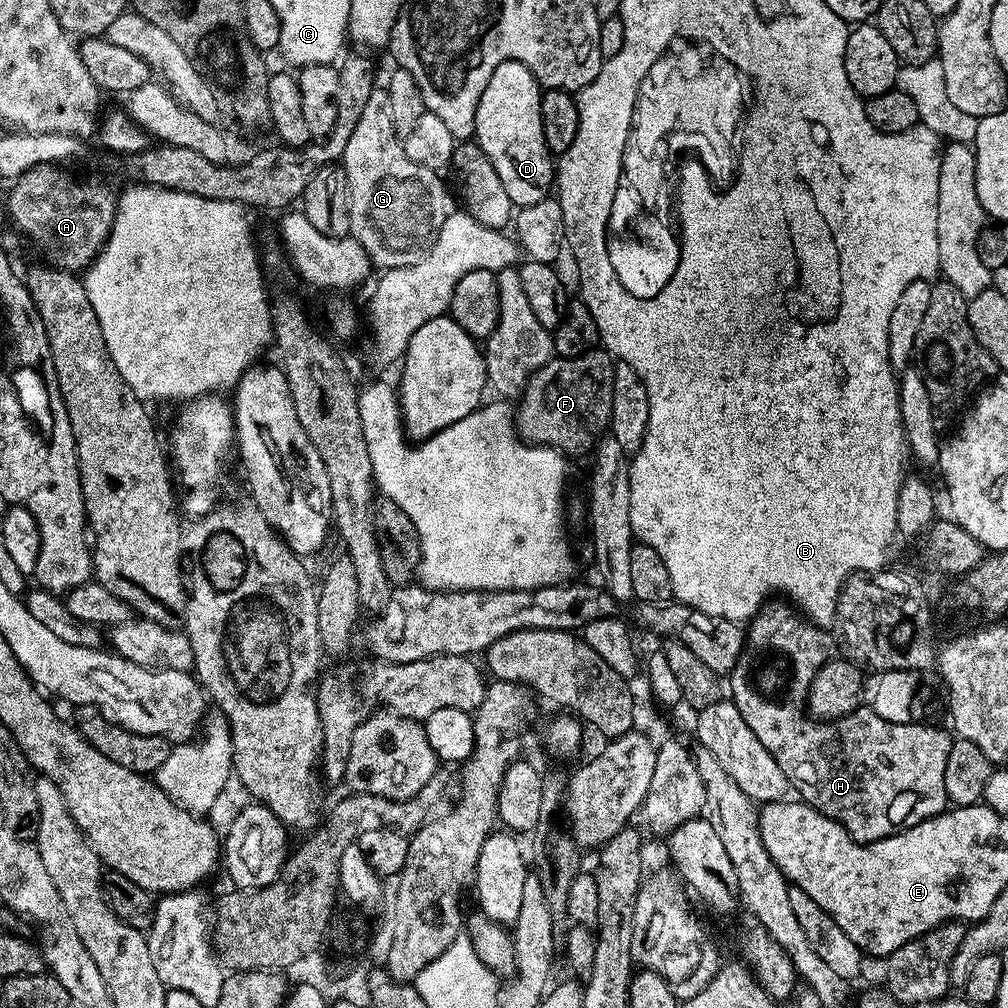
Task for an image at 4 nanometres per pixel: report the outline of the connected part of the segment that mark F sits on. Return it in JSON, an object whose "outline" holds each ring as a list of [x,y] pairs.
{"outline":[[[603,350],[571,358],[553,358],[542,365],[523,387],[520,409],[516,412],[515,431],[519,439],[529,445],[555,448],[565,454],[587,453],[602,432],[596,407],[600,404],[604,418],[612,414],[612,369],[610,357]]]}

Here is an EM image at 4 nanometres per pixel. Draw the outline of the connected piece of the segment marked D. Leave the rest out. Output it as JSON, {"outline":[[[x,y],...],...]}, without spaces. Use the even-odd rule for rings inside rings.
{"outline":[[[507,60],[490,74],[476,107],[475,143],[502,178],[502,186],[506,186],[506,194],[517,209],[545,200],[554,184],[554,156],[542,134],[541,91],[541,84],[522,62]]]}

